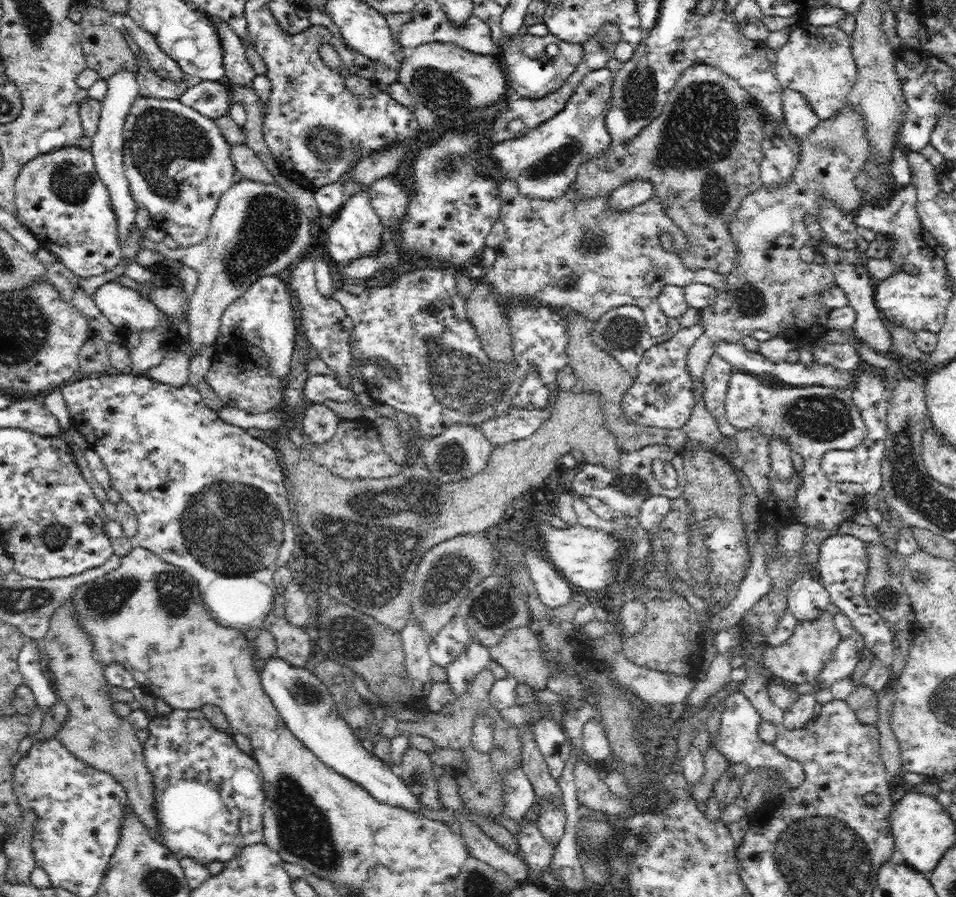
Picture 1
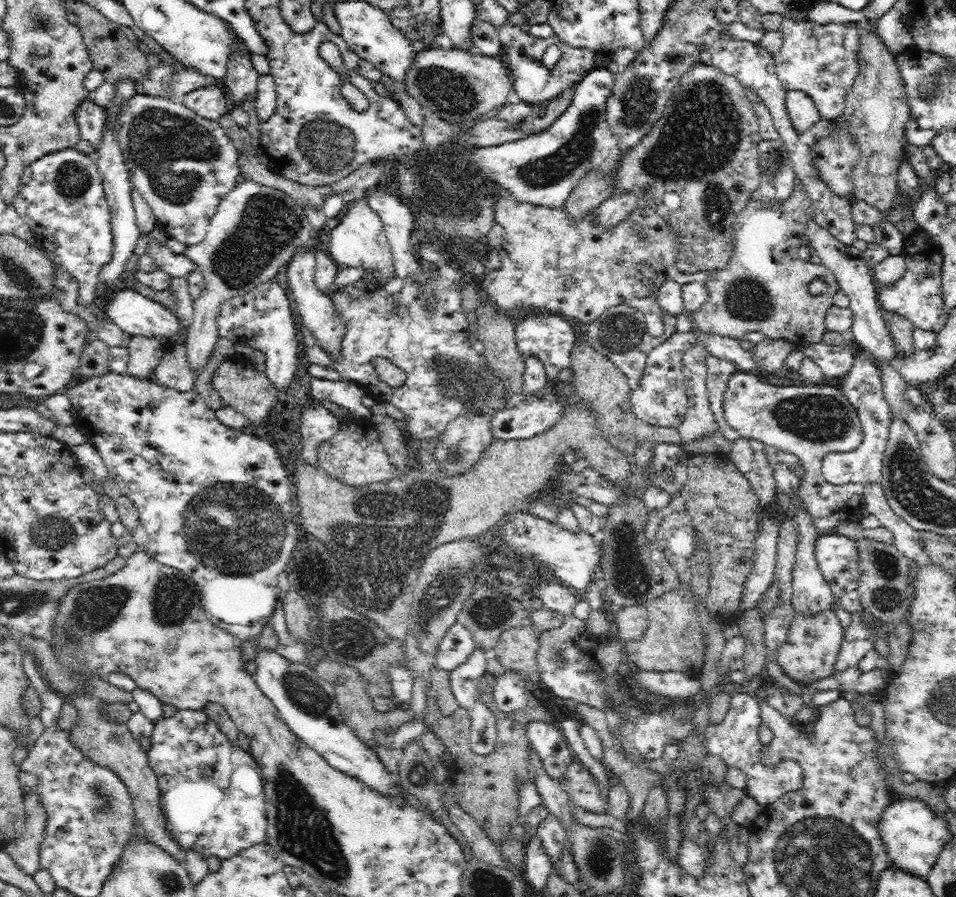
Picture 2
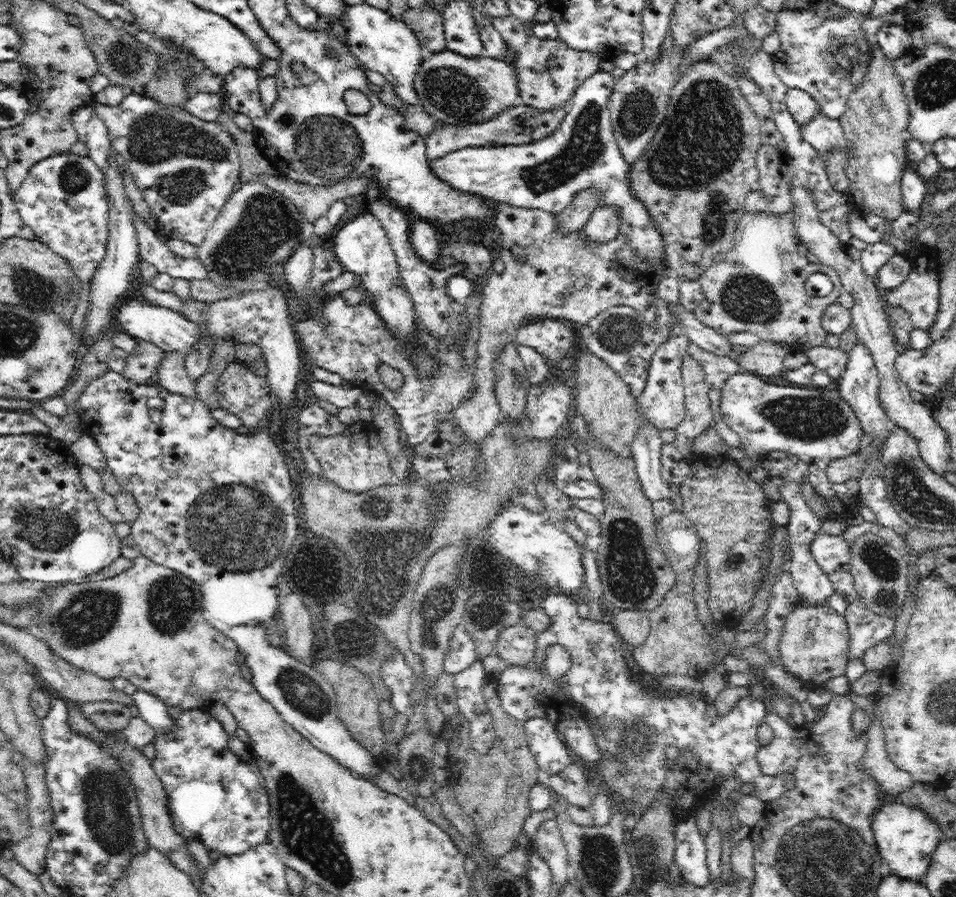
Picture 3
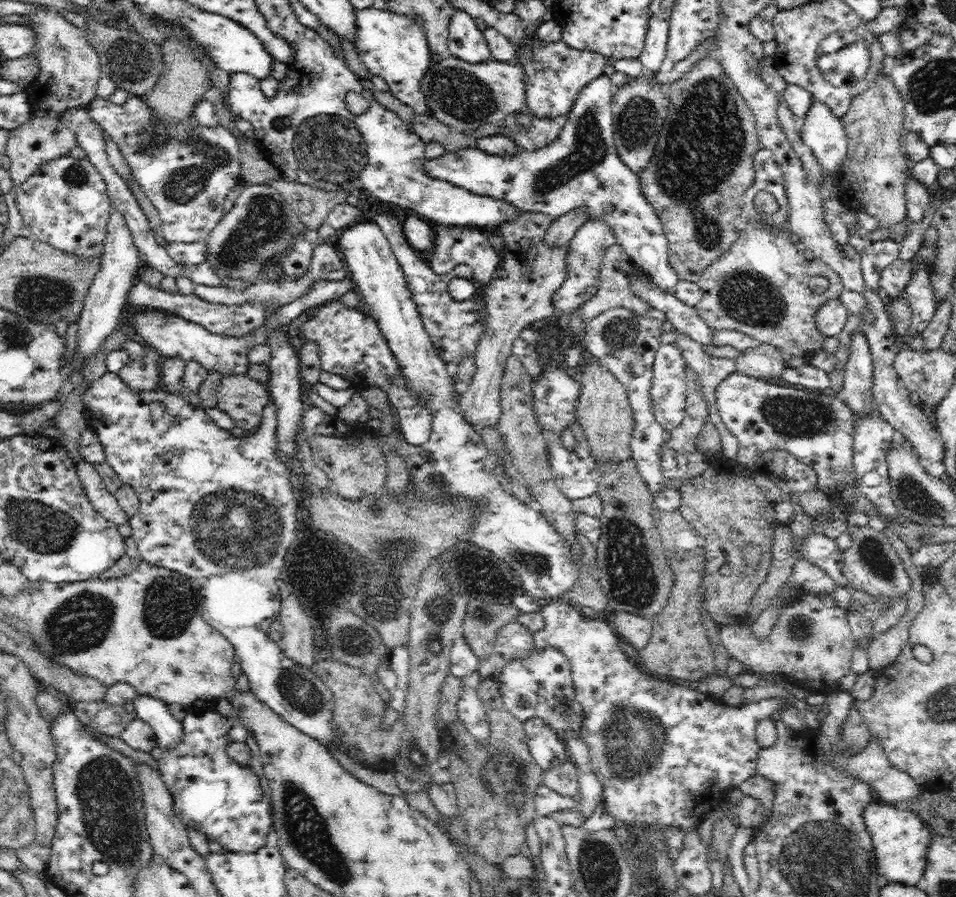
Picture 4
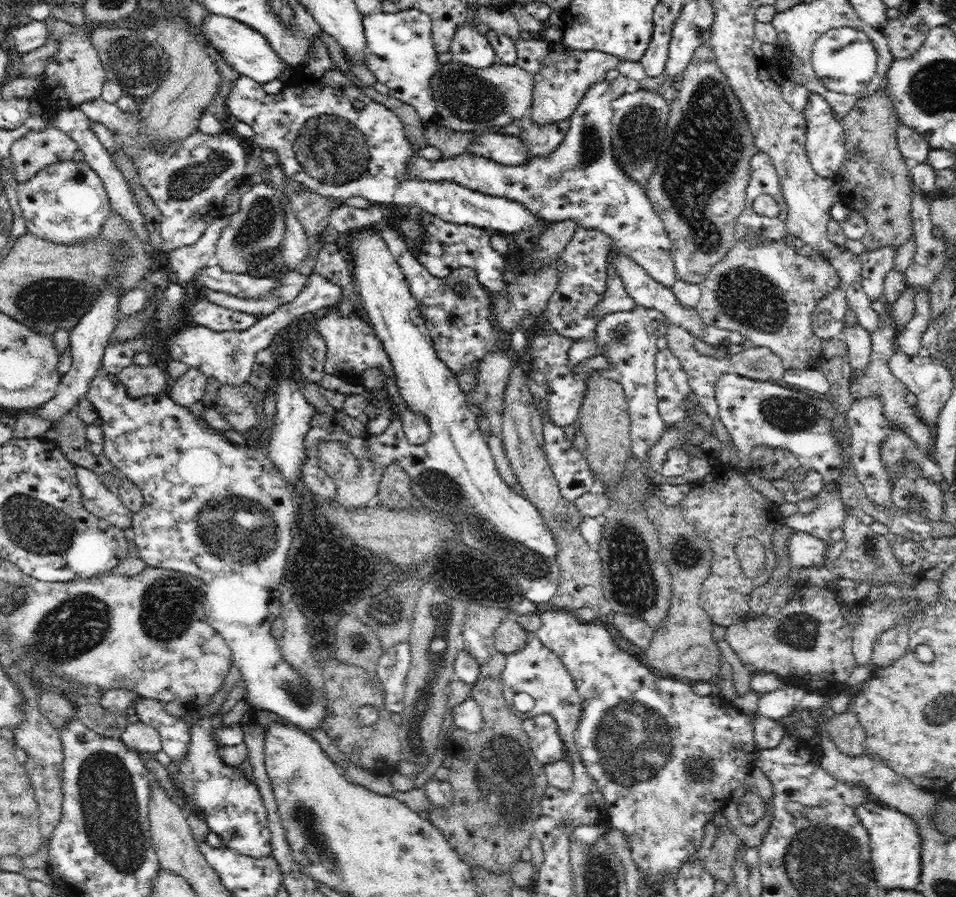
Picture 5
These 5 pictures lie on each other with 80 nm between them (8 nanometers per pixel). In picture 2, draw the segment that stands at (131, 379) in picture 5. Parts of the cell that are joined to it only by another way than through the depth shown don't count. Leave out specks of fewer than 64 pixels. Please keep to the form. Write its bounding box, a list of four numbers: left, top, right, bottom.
[127,336,171,380]

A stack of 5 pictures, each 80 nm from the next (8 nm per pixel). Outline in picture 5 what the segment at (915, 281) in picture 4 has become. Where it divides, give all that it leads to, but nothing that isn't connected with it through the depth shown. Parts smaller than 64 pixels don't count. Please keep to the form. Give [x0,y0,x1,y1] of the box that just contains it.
[896,286,931,356]

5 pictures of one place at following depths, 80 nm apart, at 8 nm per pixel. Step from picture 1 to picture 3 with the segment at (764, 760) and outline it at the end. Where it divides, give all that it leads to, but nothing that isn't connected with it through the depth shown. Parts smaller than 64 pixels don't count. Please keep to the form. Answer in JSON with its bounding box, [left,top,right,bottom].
[534,590,794,818]

